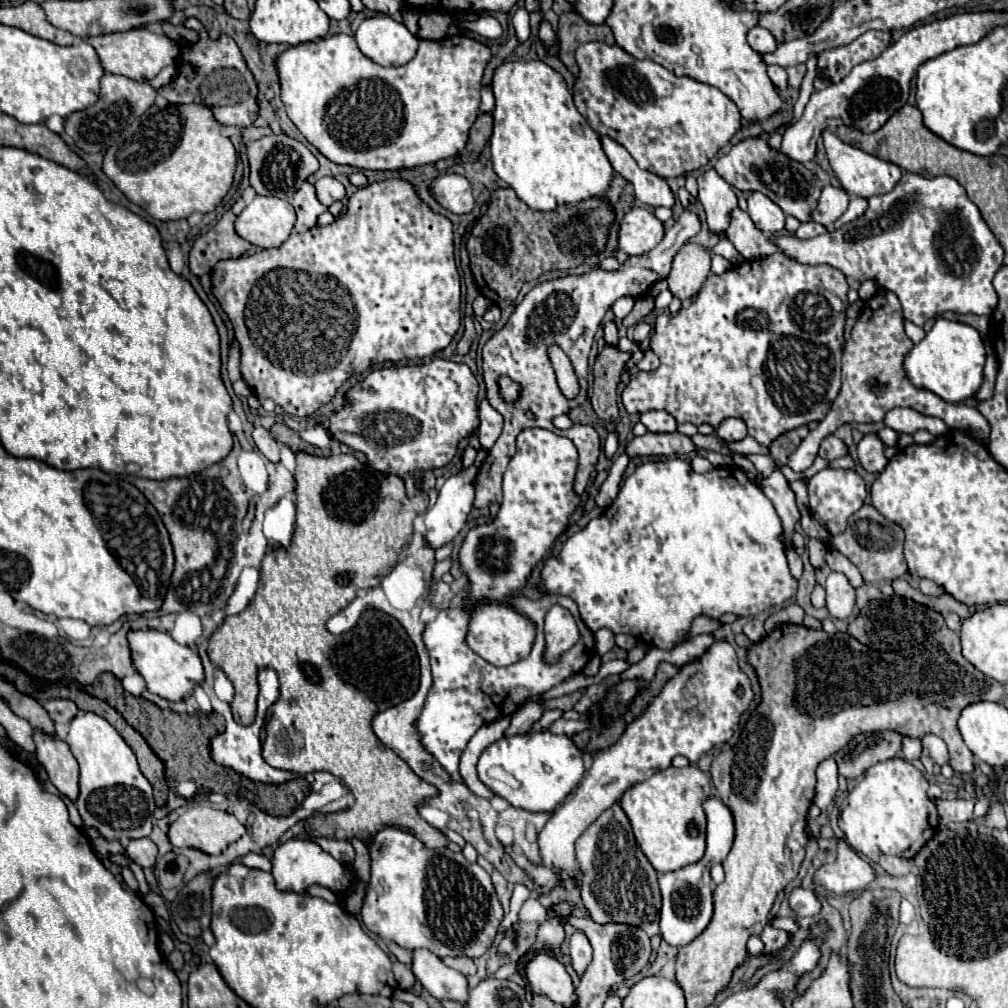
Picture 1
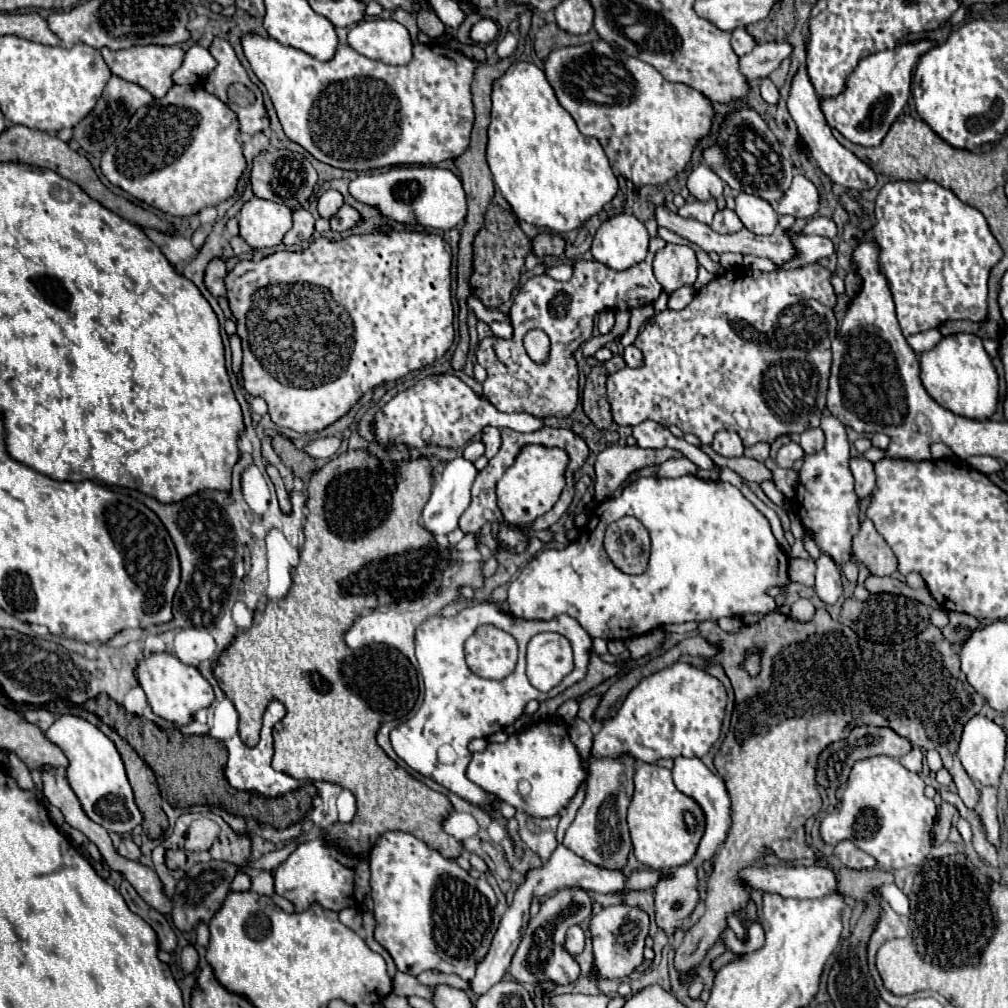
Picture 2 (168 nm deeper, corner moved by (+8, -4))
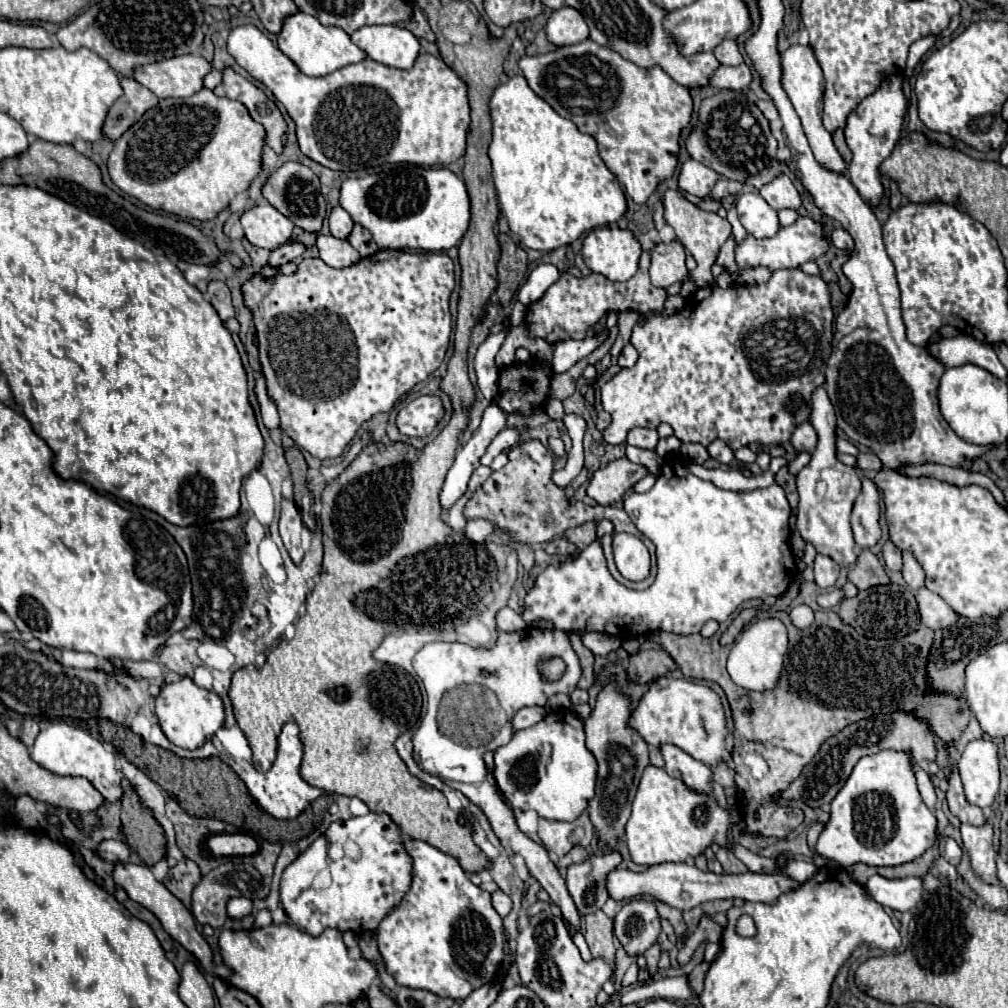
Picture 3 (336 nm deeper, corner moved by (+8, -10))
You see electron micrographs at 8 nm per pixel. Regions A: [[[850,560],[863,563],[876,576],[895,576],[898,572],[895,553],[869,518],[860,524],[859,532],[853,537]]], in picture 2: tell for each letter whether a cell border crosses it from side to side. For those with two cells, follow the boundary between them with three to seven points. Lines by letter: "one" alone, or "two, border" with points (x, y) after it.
A: one

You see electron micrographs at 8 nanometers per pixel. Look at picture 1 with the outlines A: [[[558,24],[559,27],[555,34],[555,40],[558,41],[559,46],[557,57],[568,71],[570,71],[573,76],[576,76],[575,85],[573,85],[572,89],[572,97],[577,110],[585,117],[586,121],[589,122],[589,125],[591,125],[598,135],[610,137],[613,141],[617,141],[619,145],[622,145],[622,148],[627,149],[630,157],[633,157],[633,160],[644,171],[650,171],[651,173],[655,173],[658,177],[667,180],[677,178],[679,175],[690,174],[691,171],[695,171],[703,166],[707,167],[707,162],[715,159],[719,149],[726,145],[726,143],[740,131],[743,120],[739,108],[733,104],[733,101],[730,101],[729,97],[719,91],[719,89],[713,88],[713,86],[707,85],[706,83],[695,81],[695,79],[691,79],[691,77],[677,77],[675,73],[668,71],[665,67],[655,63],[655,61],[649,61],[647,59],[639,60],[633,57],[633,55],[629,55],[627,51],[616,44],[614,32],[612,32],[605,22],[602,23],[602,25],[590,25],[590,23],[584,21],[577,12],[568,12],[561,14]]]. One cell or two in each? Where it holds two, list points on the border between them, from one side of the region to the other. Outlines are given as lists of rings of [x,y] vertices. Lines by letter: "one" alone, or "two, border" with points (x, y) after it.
A: two, border (615, 44), (601, 40), (581, 44), (573, 53), (573, 60), (577, 66), (576, 76)

